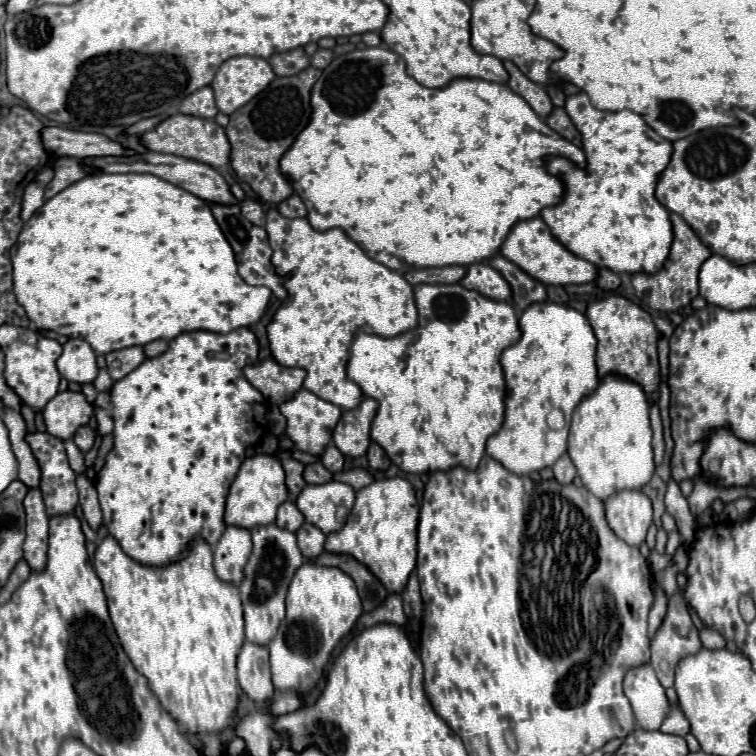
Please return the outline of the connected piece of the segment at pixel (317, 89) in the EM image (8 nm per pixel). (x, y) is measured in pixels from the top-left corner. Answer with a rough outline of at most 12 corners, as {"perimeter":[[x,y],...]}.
{"perimeter":[[336,57],[280,161],[316,231],[472,265],[586,169],[512,89]]}

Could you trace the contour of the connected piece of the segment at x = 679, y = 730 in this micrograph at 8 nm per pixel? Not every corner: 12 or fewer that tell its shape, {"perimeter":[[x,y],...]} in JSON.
{"perimeter":[[672,707],[662,733],[686,737],[690,723],[680,707]]}

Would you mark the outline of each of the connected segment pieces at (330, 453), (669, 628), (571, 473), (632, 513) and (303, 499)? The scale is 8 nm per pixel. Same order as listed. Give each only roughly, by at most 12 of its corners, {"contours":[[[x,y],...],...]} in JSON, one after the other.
{"contours":[[[328,445],[322,453],[322,465],[340,473],[344,469],[344,455],[336,445]],[[680,593],[656,631],[650,665],[674,687],[676,665],[702,649]],[[568,455],[554,463],[556,481],[562,485],[572,483],[576,467]],[[620,491],[604,505],[610,529],[642,545],[652,525],[652,501]],[[306,485],[296,507],[322,533],[342,527],[336,509],[354,505],[354,489]]]}

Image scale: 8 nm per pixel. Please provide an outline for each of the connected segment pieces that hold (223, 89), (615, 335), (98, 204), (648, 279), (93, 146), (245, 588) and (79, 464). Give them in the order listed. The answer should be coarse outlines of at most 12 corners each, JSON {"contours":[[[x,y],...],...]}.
{"contours":[[[230,57],[212,81],[230,115],[264,91],[274,71],[260,57]],[[598,269],[602,301],[586,317],[598,339],[598,377],[636,381],[658,401],[658,331],[616,297],[620,275]],[[86,175],[12,253],[40,331],[110,353],[260,321],[212,209]],[[680,215],[664,267],[632,275],[636,297],[660,313],[698,297],[712,255]],[[46,127],[52,157],[130,157],[132,149],[98,133]],[[252,529],[240,597],[246,639],[268,645],[304,563],[296,535]],[[72,439],[66,441],[66,453],[74,473],[84,473],[84,453]]]}

